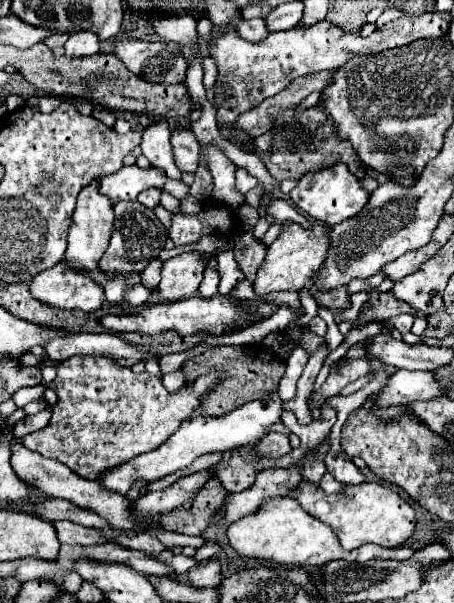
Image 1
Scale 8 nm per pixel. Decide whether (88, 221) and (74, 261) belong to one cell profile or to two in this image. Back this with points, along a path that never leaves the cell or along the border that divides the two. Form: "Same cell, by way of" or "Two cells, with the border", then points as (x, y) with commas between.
Same cell, by way of (83, 241)

